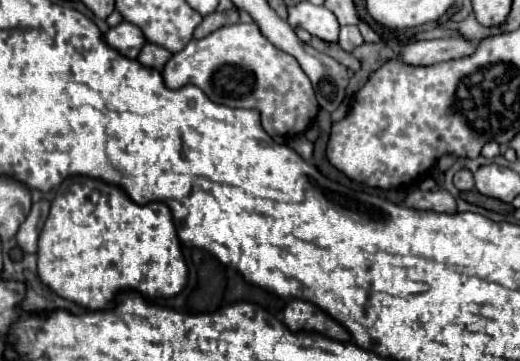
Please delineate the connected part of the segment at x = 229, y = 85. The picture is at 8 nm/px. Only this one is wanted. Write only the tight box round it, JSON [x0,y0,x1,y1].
[162,22,320,136]

